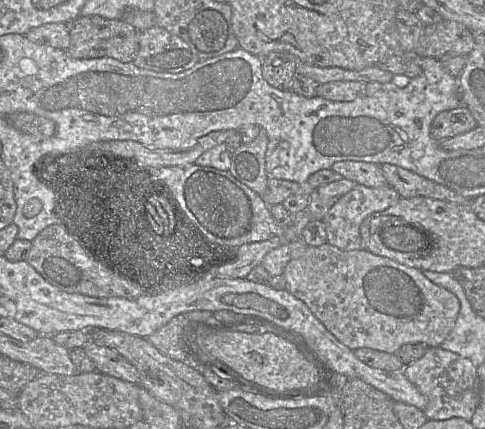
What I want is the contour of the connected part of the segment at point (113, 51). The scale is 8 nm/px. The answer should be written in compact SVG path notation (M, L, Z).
M79 16L71 22L61 22L67 23L69 34L70 34L70 44L66 49L67 53L76 59L93 59L101 57L111 57L119 60L123 63L132 62L137 55L139 50L139 31L136 30L132 25L126 23L121 19L106 19L101 16Z

